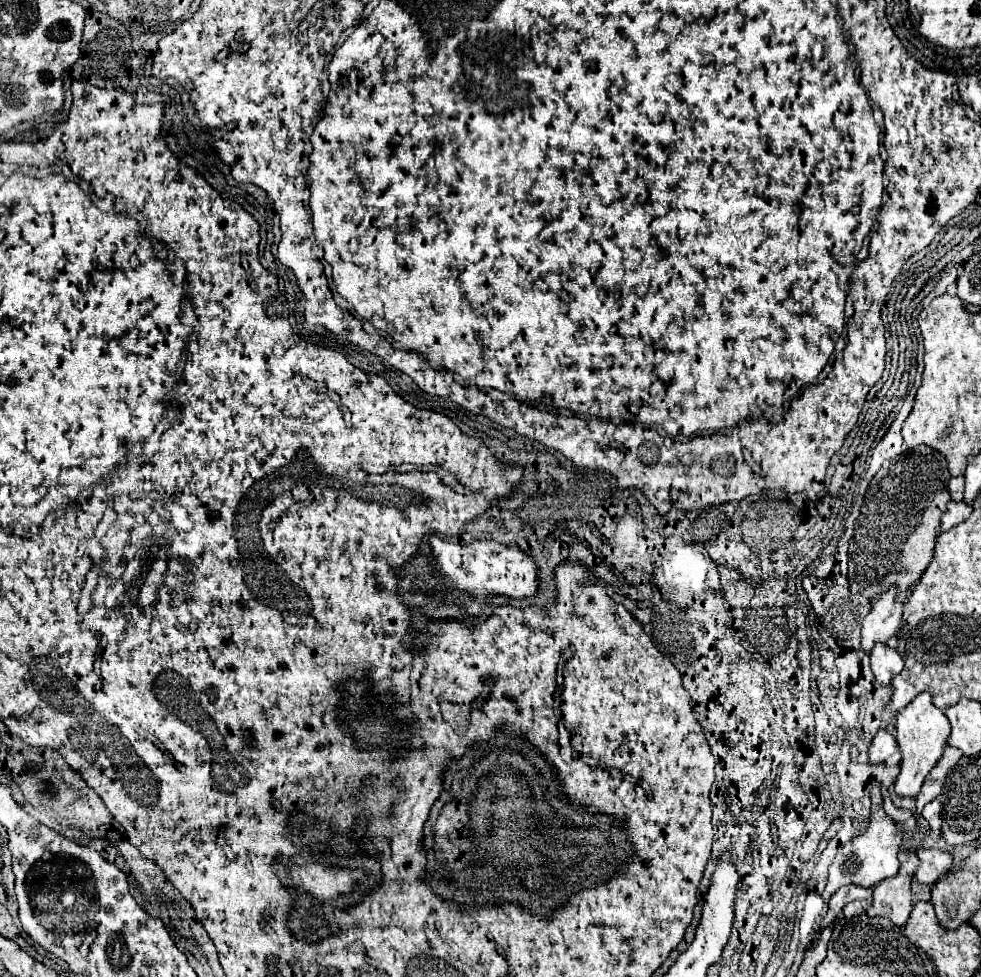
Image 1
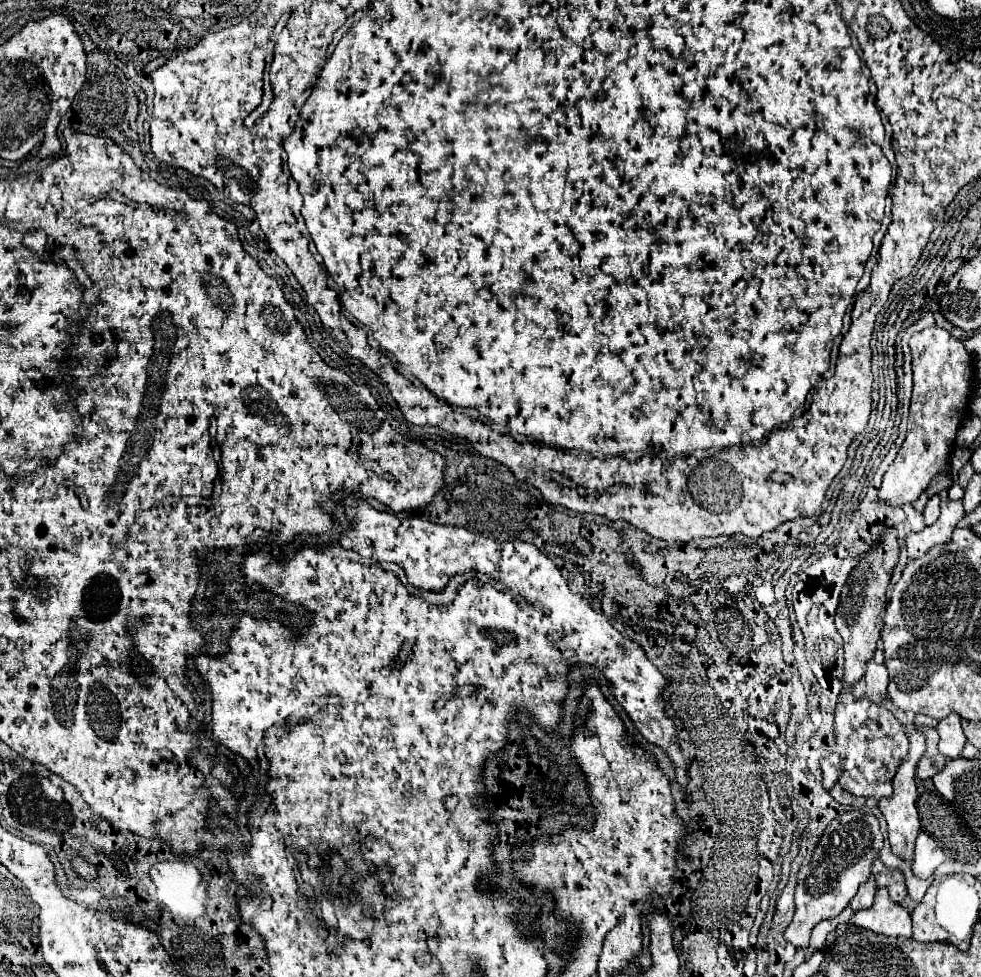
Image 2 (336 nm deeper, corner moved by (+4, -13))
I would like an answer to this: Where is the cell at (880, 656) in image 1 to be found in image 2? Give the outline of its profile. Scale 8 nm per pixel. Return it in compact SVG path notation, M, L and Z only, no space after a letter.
M870 659L864 681L866 681L866 697L874 703L882 703L886 697L886 687L888 687L886 667L878 665L874 659Z

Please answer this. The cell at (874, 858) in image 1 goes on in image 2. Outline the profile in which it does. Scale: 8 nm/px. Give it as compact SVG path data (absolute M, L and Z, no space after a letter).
M850 809L842 813L838 819L826 827L812 863L806 869L798 871L798 887L796 887L796 913L792 923L786 927L784 937L796 947L808 947L810 931L824 919L832 919L840 915L844 907L848 907L850 899L856 895L856 889L870 879L870 869L878 851L882 847L880 823L874 815L864 813L860 809Z

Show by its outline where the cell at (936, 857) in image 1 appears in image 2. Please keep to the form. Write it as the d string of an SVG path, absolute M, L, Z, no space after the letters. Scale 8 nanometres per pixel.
M876 859L874 867L872 867L872 875L876 877L878 887L886 887L890 891L892 901L896 901L896 903L904 901L908 891L906 891L904 873L900 869L888 869L880 859Z

